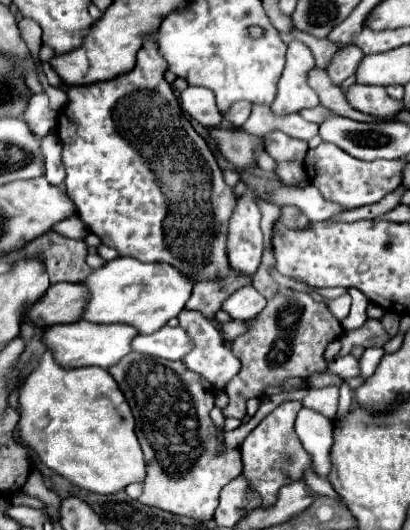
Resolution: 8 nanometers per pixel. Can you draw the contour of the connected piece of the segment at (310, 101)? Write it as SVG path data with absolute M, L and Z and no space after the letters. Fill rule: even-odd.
M302 42L288 44L286 68L278 84L278 98L272 102L272 112L276 116L318 106L318 96L306 82L308 72L314 66L314 56Z

